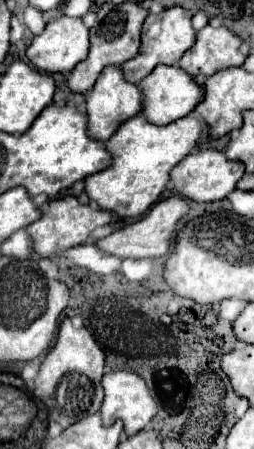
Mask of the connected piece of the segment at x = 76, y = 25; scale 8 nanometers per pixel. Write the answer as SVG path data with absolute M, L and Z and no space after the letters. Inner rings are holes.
M58 16L46 24L42 34L34 36L32 44L26 50L26 56L42 72L68 72L88 56L88 50L90 50L90 32L84 26L82 18Z

